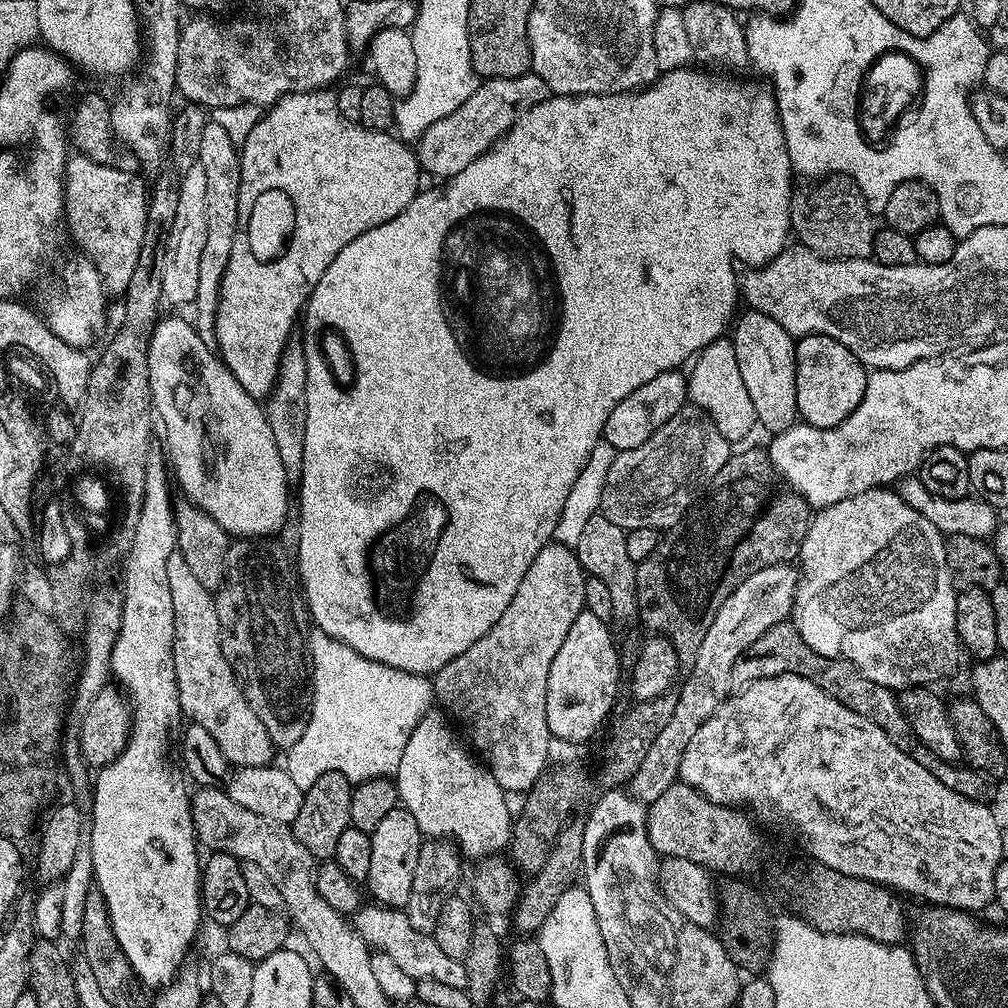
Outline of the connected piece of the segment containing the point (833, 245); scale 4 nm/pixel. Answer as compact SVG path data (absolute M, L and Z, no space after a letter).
M843 174L817 179L813 188L804 188L792 198L792 227L795 239L814 254L827 260L866 260L872 256L873 213L859 186Z

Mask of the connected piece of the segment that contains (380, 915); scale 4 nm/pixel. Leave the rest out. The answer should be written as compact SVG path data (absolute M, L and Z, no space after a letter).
M370 902L354 913L350 923L356 929L356 933L368 944L369 949L386 954L393 959L399 968L406 970L406 974L410 974L412 980L438 978L438 982L467 989L468 979L463 960L450 958L450 954L444 953L438 947L435 935L416 930L403 910L386 908L383 904Z

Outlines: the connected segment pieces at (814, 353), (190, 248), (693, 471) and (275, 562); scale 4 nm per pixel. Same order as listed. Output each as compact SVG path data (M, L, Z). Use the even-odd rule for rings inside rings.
M810 335L799 337L799 339L796 340L796 401L798 402L799 419L803 421L803 423L814 426L815 428L833 428L834 426L838 426L862 402L862 398L866 394L868 373L869 369L866 365L864 365L850 350L846 350L846 346L842 346L842 342L834 342L834 338L830 338L829 336Z
M198 162L192 163L183 169L178 183L178 215L174 217L174 226L168 235L168 241L164 243L164 261L162 262L162 290L165 301L172 304L191 305L198 294L198 269L202 259L202 249L206 247L206 173Z
M685 406L670 422L654 430L642 446L616 453L614 466L606 474L606 486L602 486L600 512L625 530L642 526L673 528L696 503L714 474L726 466L732 450L733 445L718 432L707 413Z
M236 538L225 554L223 584L215 593L222 654L244 691L250 710L266 726L266 734L277 749L290 749L306 731L312 708L312 662L309 659L310 617L302 603L302 588L294 569L294 560L276 538Z

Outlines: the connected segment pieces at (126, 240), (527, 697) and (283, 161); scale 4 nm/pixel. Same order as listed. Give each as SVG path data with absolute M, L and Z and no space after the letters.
M79 154L69 155L68 165L64 168L64 220L66 221L66 232L72 235L72 240L85 252L87 259L91 261L97 272L100 274L100 279L104 281L105 289L109 293L112 292L116 298L123 297L125 290L130 286L130 277L134 274L134 266L138 266L138 254L142 250L142 242L144 241L144 231L146 230L146 210L148 209L148 197L146 195L146 188L144 190L143 184L140 182L136 174L129 175L129 173L118 170L112 167L111 164L99 164L90 158Z
M549 542L542 550L538 550L538 558L530 562L530 570L522 574L518 591L514 598L510 598L510 606L502 610L502 618L498 618L490 631L478 638L478 642L474 642L474 646L467 647L462 650L462 654L458 654L458 658L446 662L442 670L434 673L431 681L439 707L457 725L460 723L464 727L463 735L466 740L468 735L469 740L467 743L492 773L494 782L504 788L505 793L527 794L546 771L544 763L548 760L548 744L550 745L546 726L546 678L550 678L550 666L558 655L562 642L566 642L566 634L570 631L570 626L574 626L574 618L585 611L585 579L584 567L575 551L565 544Z
M327 91L319 92L295 92L289 96L283 96L263 113L257 125L250 130L250 134L245 138L240 148L240 189L238 190L238 224L234 234L234 248L230 250L230 260L226 262L226 272L220 280L220 301L216 307L216 342L218 355L224 364L232 371L234 378L255 400L263 401L271 392L276 375L280 372L280 359L284 353L284 348L290 343L288 336L292 332L292 327L297 327L298 317L308 303L308 296L314 290L314 286L326 274L330 262L338 258L338 254L354 238L366 234L366 230L374 230L374 226L382 226L382 222L390 222L410 202L417 196L418 174L421 166L416 161L415 151L400 136L391 131L375 132L369 128L363 128L355 120L342 118L342 114L336 105L335 95Z

